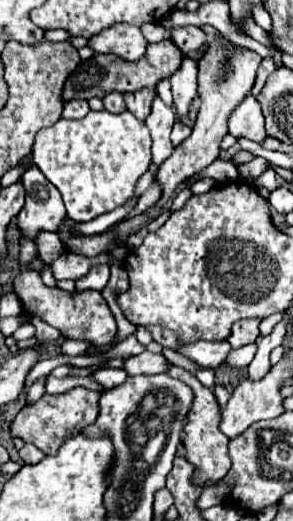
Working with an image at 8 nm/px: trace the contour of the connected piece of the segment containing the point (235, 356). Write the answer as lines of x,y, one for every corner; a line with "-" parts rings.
248,344
248,346
242,346
238,350
230,350
230,354
226,356
224,362
232,368
244,368
252,362
254,354
256,354
256,344

